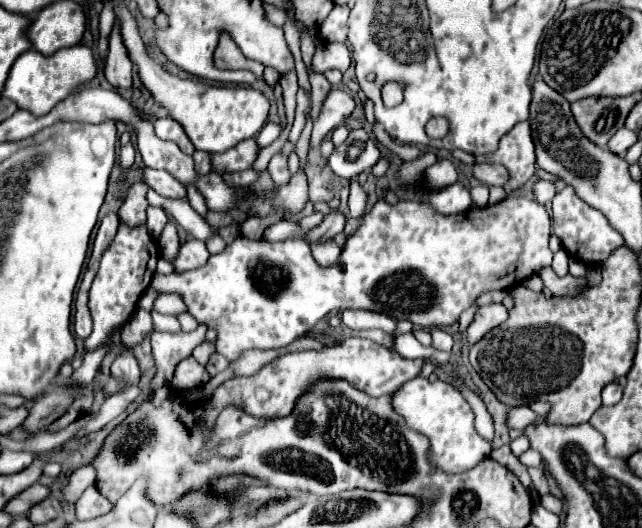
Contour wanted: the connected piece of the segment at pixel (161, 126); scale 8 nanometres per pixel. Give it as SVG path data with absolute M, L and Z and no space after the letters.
M170 116L162 118L162 120L156 120L154 122L154 130L156 130L156 136L162 138L162 140L172 140L178 144L178 148L184 152L184 154L194 154L194 146L190 144L190 138L186 136L184 128Z

